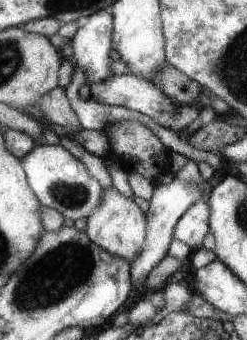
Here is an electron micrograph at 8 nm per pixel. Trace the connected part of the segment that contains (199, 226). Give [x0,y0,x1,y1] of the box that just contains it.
[172,198,210,251]

